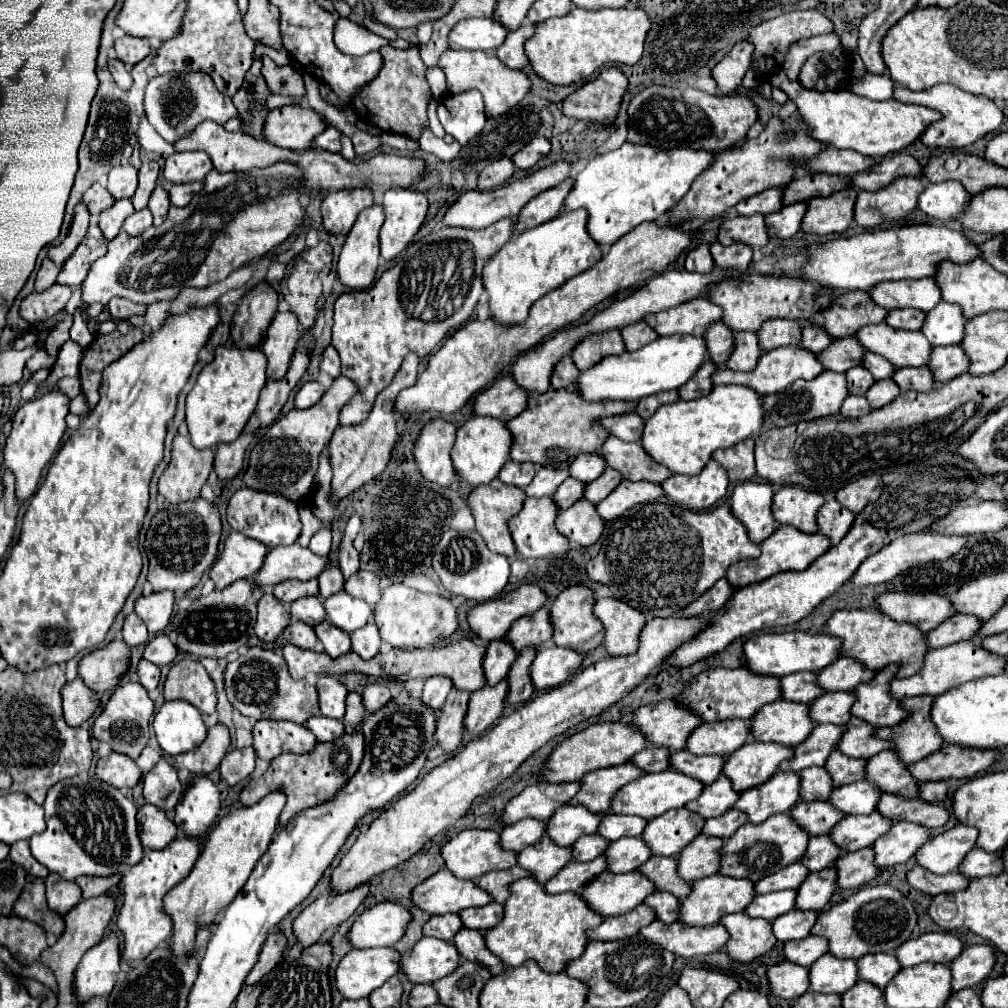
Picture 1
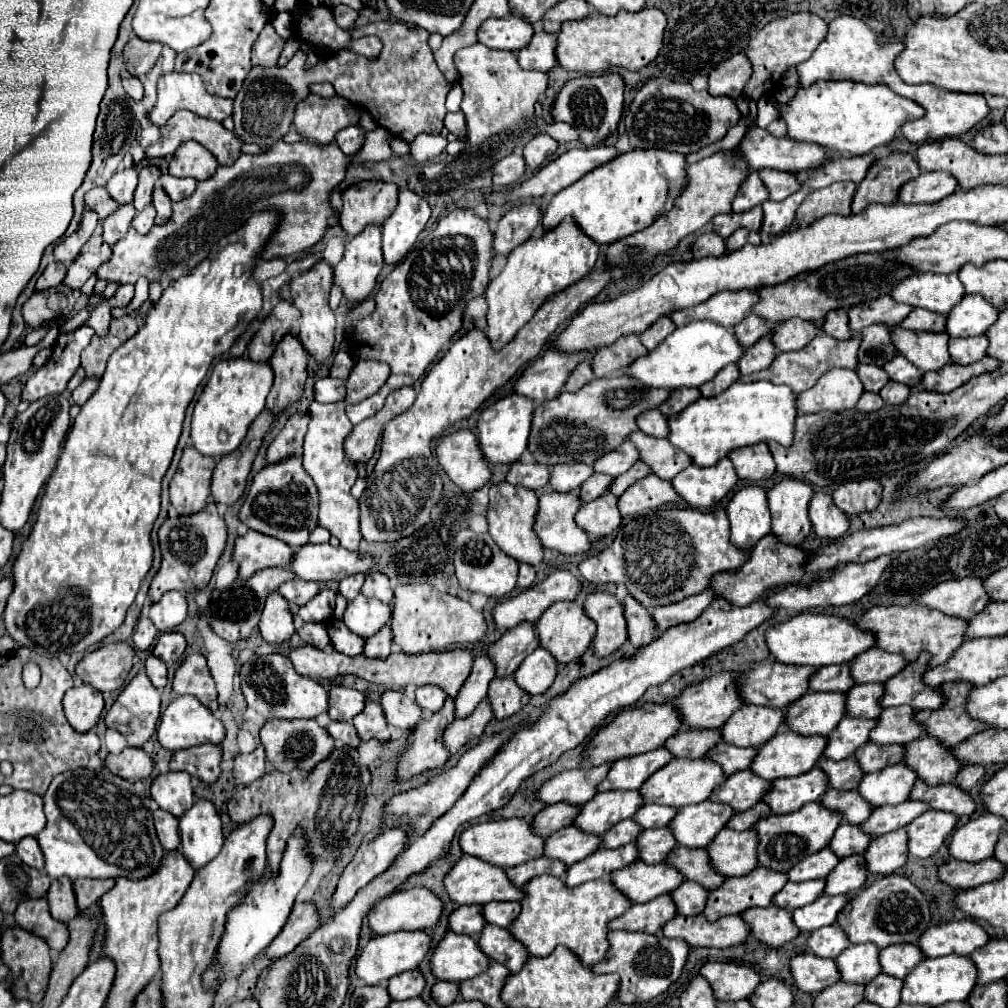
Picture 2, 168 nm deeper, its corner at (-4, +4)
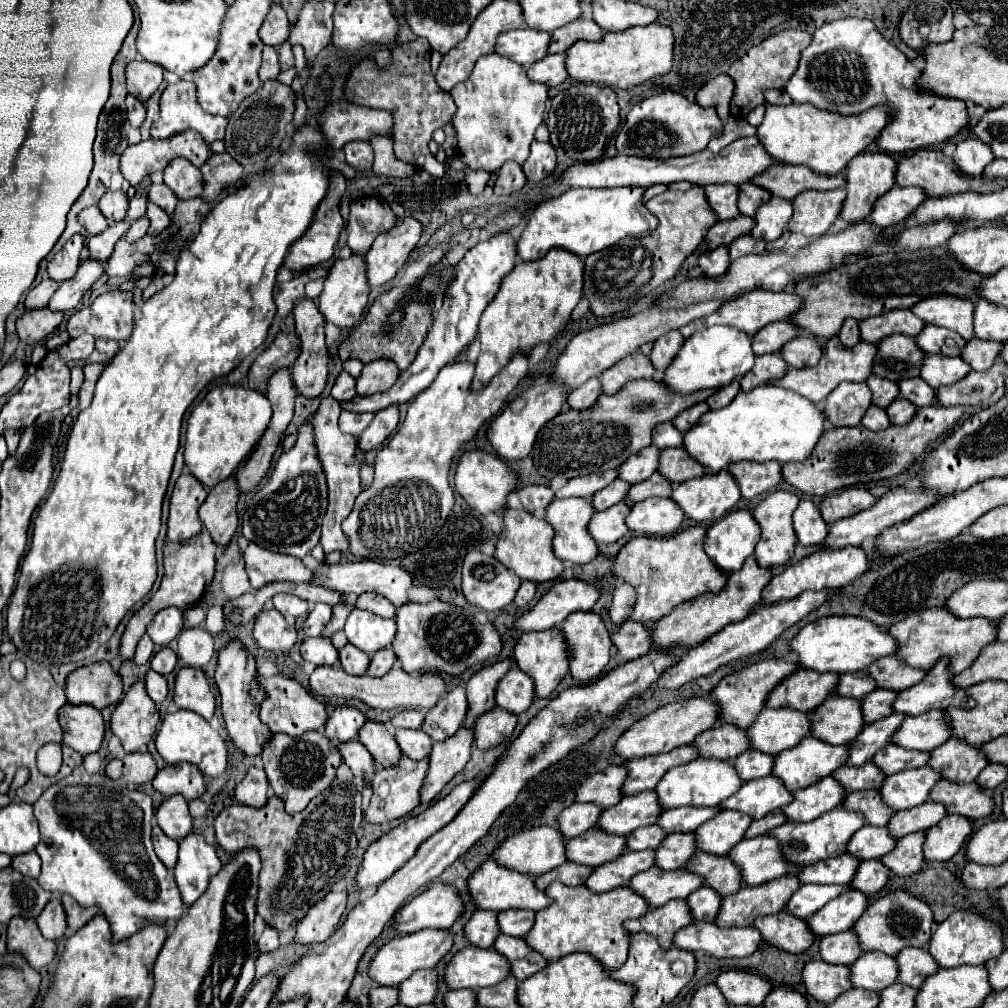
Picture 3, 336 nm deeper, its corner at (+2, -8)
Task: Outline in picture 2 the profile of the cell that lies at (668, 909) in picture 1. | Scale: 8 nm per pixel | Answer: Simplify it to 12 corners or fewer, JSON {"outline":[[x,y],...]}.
{"outline":[[685,880],[671,892],[677,912],[699,916],[709,890]]}

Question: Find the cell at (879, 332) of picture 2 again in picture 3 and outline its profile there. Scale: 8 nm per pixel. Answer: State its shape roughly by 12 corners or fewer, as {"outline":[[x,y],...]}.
{"outline":[[911,336],[877,344],[873,374],[899,382],[919,376],[925,352]]}

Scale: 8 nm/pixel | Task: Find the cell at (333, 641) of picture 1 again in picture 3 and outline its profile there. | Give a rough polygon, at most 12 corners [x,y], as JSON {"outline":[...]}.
{"outline":[[345,644],[339,664],[347,674],[365,674],[369,656]]}

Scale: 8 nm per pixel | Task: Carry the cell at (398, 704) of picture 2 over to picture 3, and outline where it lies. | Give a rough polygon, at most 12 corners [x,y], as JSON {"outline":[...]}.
{"outline":[[395,728],[401,752],[421,760],[433,740],[423,730]]}

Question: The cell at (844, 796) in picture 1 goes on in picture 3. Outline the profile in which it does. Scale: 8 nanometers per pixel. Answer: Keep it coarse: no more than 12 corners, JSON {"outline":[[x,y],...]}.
{"outline":[[929,766],[885,776],[881,800],[895,812],[927,802],[941,776]]}

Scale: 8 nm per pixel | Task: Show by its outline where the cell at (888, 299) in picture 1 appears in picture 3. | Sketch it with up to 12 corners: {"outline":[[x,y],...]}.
{"outline":[[927,296],[911,312],[973,338],[973,302]]}

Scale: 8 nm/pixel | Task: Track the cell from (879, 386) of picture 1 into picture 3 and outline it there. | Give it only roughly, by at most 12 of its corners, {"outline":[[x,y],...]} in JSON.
{"outline":[[901,396],[885,408],[891,424],[907,424],[917,408]]}

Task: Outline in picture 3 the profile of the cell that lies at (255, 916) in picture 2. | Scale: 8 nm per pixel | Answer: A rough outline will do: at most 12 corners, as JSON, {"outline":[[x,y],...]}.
{"outline":[[265,926],[257,936],[257,950],[271,952],[279,946],[279,932]]}

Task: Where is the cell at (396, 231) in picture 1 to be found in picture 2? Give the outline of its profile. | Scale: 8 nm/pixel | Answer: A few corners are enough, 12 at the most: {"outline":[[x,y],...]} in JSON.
{"outline":[[401,188],[383,224],[385,264],[399,264],[431,218],[425,198]]}

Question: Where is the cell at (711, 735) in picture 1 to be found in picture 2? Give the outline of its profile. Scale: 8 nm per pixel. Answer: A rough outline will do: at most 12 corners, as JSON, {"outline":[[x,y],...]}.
{"outline":[[745,704],[723,724],[723,740],[761,748],[785,712]]}

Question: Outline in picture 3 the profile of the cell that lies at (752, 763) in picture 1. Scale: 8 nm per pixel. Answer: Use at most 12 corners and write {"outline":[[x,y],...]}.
{"outline":[[805,736],[773,756],[773,776],[789,792],[829,776],[847,746]]}

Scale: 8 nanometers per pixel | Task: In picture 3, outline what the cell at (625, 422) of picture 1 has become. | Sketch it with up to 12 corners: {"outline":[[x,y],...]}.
{"outline":[[671,422],[653,428],[653,446],[681,446],[683,434]]}

